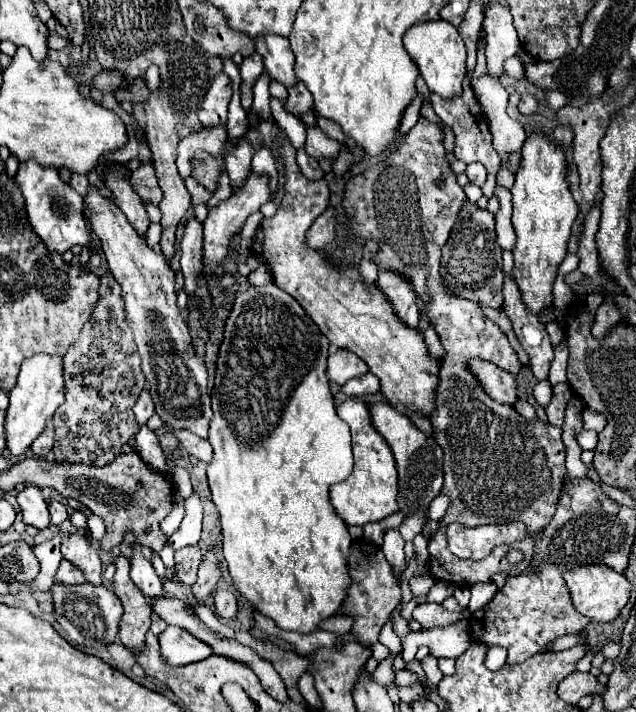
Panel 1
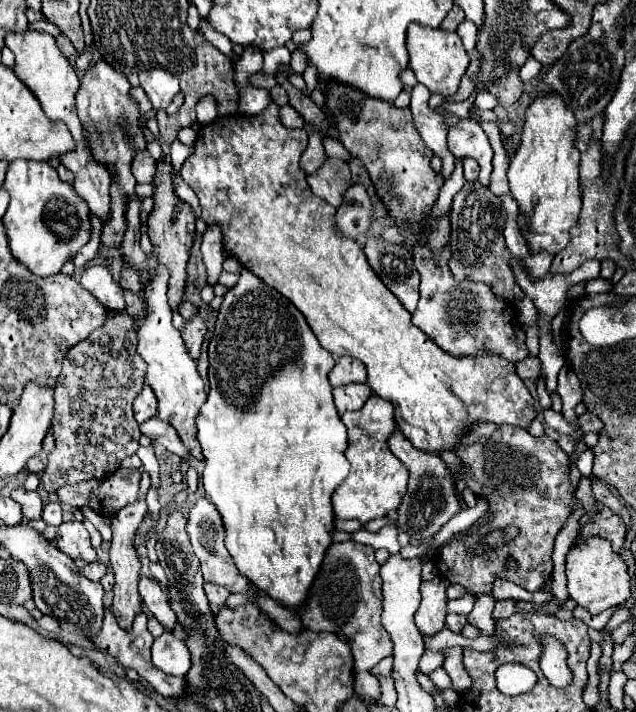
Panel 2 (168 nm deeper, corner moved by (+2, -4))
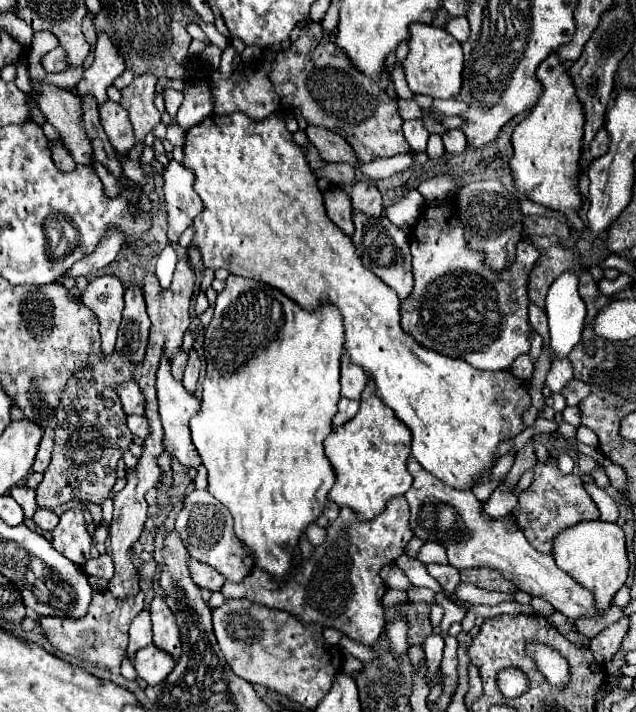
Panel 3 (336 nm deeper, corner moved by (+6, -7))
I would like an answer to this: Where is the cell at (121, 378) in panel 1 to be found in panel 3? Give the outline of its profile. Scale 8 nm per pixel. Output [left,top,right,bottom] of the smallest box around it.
[37,351,137,509]

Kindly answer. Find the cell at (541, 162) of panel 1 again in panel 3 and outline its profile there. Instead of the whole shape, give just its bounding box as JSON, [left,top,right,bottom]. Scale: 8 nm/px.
[509,55,585,229]

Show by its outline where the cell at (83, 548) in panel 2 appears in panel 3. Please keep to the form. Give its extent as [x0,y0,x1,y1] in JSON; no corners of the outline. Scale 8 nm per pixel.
[53,511,91,565]

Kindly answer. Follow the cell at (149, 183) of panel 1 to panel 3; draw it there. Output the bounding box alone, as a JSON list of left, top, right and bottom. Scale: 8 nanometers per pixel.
[99,101,135,157]

